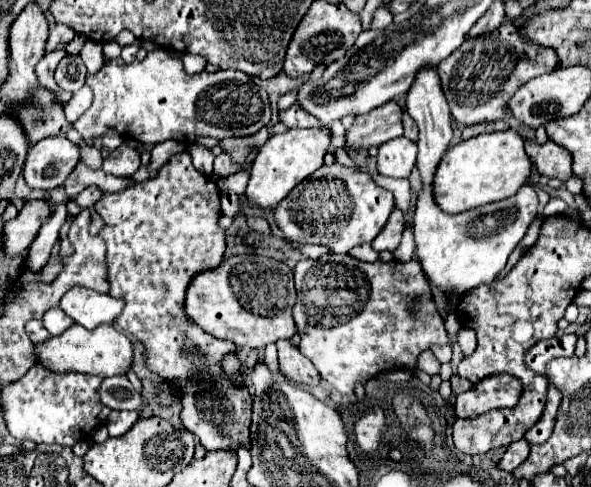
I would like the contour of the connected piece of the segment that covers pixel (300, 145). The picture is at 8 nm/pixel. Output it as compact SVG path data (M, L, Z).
M288 129L282 135L272 135L258 151L250 165L250 181L246 187L246 203L256 209L276 209L282 199L320 165L330 147L330 131L324 129Z

